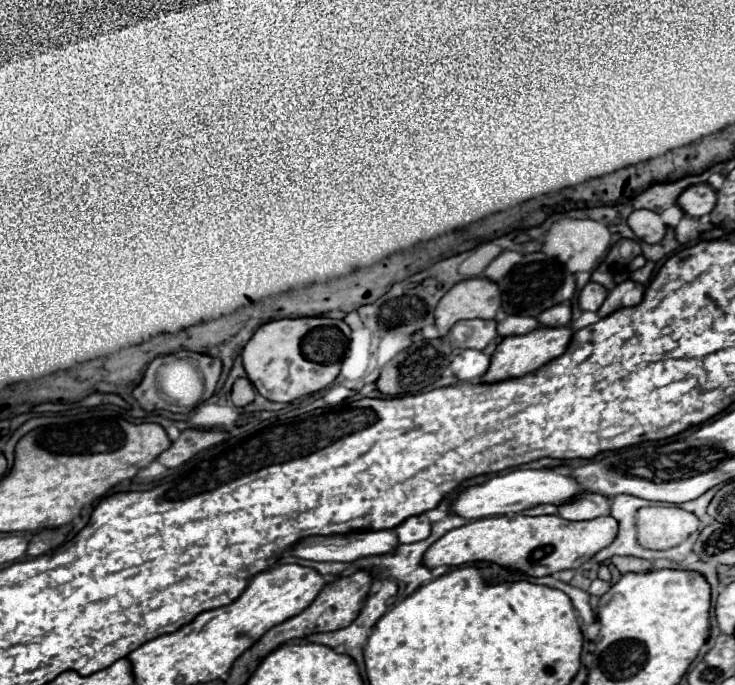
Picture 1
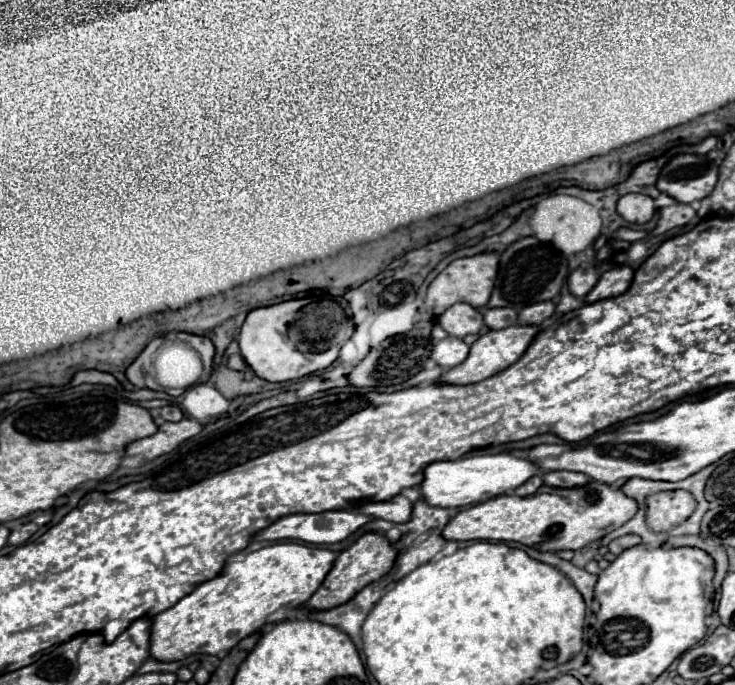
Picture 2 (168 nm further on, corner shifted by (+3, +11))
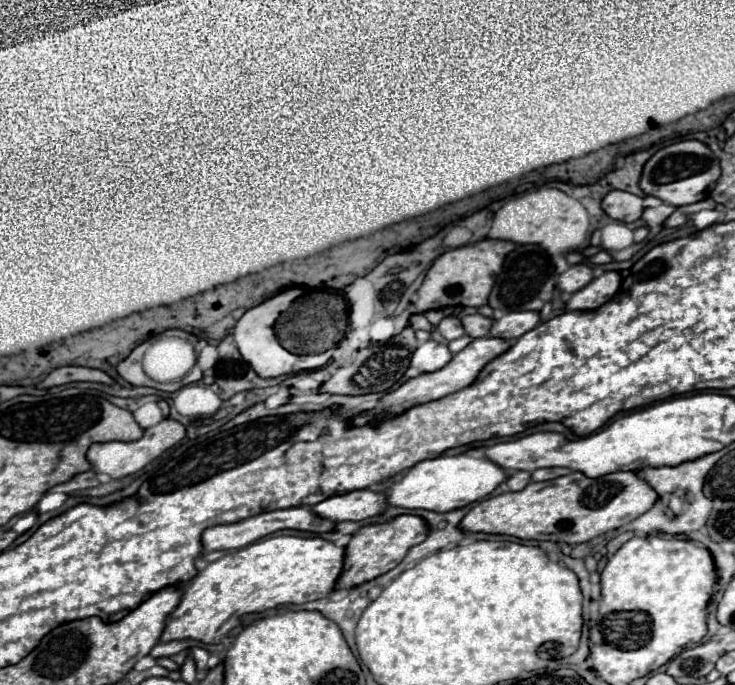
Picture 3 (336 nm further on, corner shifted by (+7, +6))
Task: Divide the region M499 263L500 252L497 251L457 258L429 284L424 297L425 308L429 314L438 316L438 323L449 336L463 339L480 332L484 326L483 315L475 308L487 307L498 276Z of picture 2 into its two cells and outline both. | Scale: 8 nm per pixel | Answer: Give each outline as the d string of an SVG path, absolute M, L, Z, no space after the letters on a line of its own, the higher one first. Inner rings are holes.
M481 252L475 256L465 256L453 260L437 277L429 284L425 295L425 308L433 316L441 316L447 308L455 303L464 302L475 308L487 307L494 290L500 263L500 252Z
M464 302L453 304L438 318L437 321L443 327L443 330L449 336L456 338L463 339L467 335L478 334L484 326L481 312Z

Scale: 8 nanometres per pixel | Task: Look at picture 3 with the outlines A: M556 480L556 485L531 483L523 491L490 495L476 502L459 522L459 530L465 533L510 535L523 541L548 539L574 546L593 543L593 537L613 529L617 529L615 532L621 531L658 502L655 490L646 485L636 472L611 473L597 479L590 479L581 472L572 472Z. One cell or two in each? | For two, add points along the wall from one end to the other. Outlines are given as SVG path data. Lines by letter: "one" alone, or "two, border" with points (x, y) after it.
A: one

